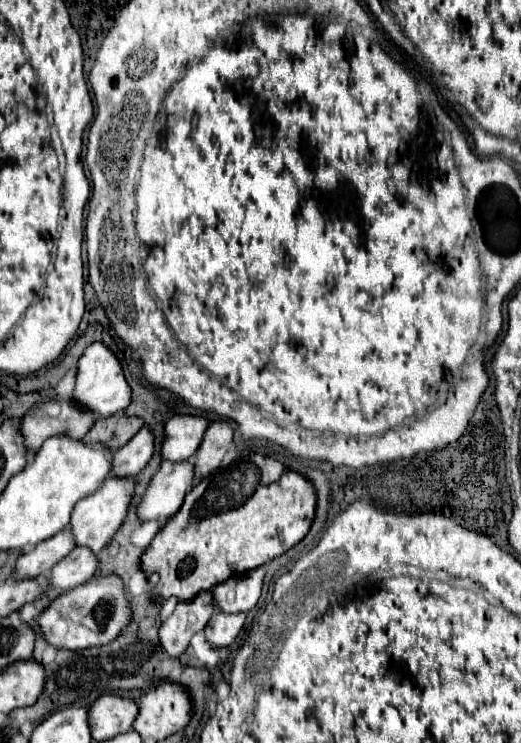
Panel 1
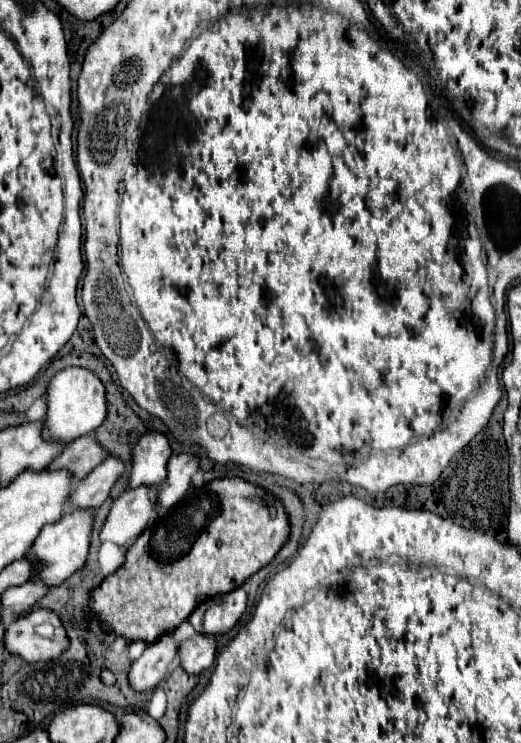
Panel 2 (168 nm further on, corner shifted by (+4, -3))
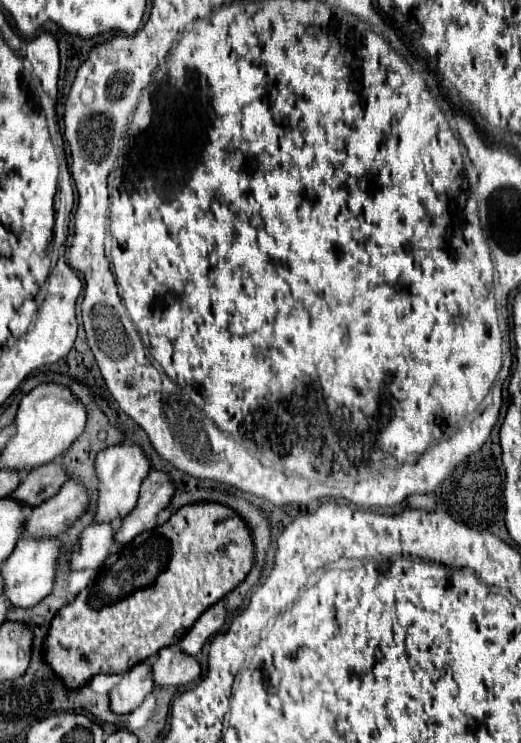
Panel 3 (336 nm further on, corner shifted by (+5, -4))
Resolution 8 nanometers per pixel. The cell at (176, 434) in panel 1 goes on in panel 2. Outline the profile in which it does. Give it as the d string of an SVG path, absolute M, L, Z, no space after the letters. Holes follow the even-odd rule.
M145 433L131 447L131 473L127 489L141 485L157 487L165 479L165 465L171 457L169 441L163 433Z

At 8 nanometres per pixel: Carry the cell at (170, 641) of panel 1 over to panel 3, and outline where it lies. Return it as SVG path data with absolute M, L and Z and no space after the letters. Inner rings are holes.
M148 662L132 666L132 670L110 690L110 710L116 714L130 714L144 702L152 688L152 670L148 670Z

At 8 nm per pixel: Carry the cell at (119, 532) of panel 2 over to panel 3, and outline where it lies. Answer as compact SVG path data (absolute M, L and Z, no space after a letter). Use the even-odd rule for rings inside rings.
M94 522L88 528L84 528L70 562L72 570L98 568L116 546L114 534L116 534L114 522Z

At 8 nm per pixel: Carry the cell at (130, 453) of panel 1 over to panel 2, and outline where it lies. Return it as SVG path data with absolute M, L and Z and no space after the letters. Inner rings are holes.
M105 459L101 465L97 465L85 479L81 479L71 495L69 505L75 509L97 509L109 495L113 483L123 471L123 463L119 459Z

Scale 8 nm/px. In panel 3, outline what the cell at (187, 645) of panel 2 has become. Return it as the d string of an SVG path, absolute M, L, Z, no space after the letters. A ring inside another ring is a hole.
M178 644L164 646L154 658L146 660L154 670L154 684L156 686L184 686L196 682L202 674L202 666L190 654L178 648Z

